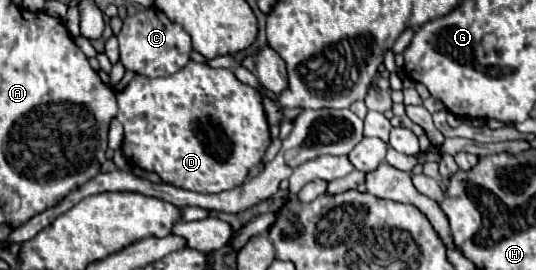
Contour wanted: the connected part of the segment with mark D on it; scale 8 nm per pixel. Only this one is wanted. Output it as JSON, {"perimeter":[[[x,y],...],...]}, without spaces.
{"perimeter":[[[189,61],[187,67],[169,77],[147,79],[137,75],[125,89],[117,93],[117,99],[117,119],[125,129],[121,147],[125,159],[133,167],[157,173],[165,183],[181,189],[197,193],[221,193],[239,187],[247,179],[249,169],[261,161],[271,143],[269,125],[263,111],[263,95],[257,89],[241,83],[231,69],[213,69],[207,63]]]}

